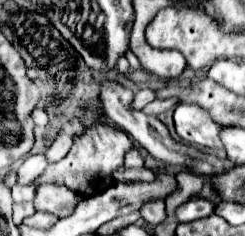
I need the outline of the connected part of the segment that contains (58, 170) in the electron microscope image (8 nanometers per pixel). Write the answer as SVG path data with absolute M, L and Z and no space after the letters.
M94 122L92 126L86 128L84 136L76 138L70 152L56 164L50 164L46 168L46 172L42 176L38 176L34 180L36 186L40 184L62 184L70 190L74 190L76 194L88 198L88 196L94 196L98 192L102 192L102 188L108 188L110 184L114 184L114 178L112 178L112 172L118 170L122 164L124 164L124 156L126 152L130 152L134 148L130 136L114 126L108 126L104 122Z

